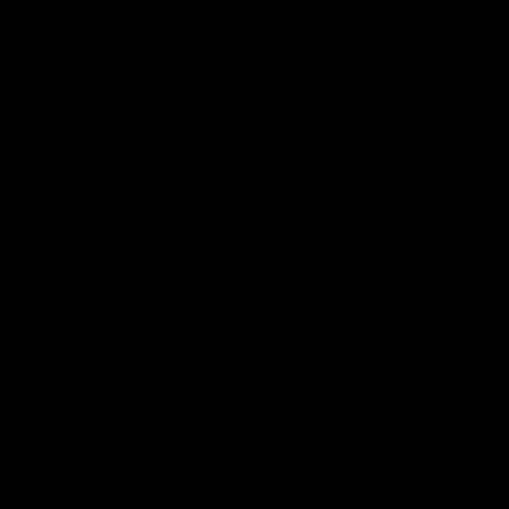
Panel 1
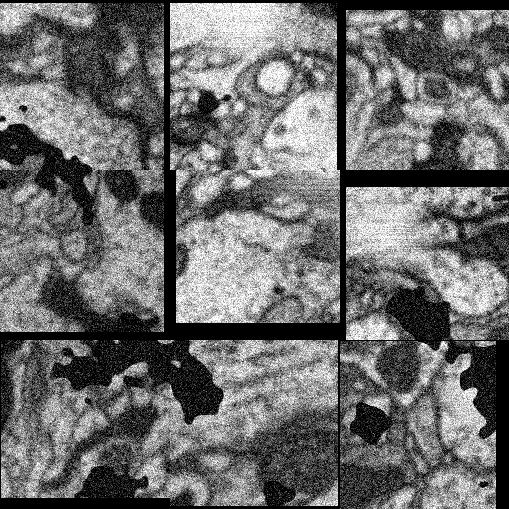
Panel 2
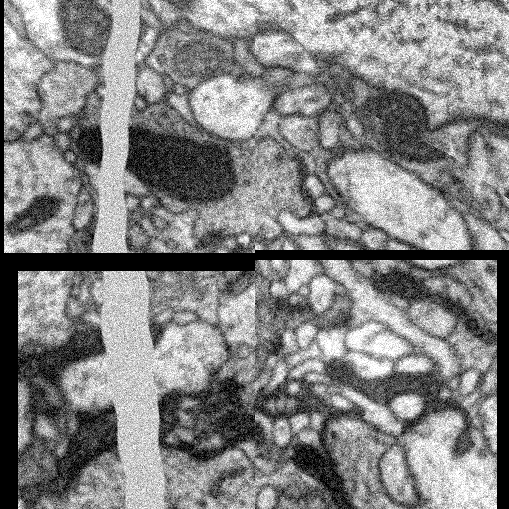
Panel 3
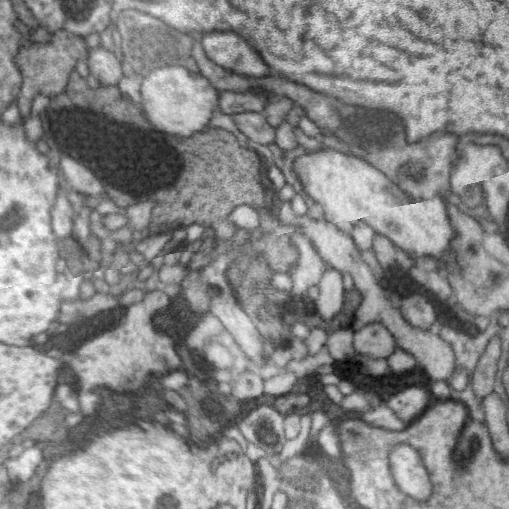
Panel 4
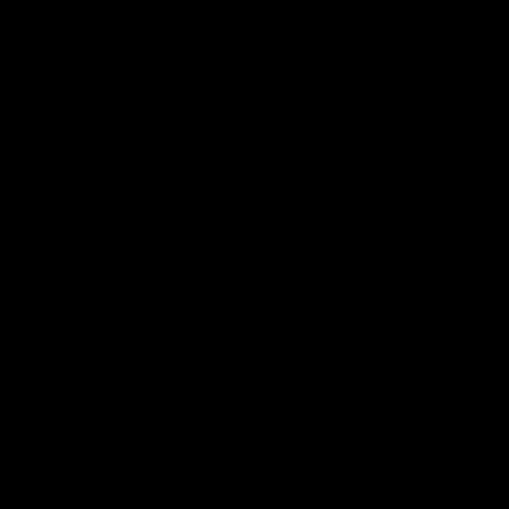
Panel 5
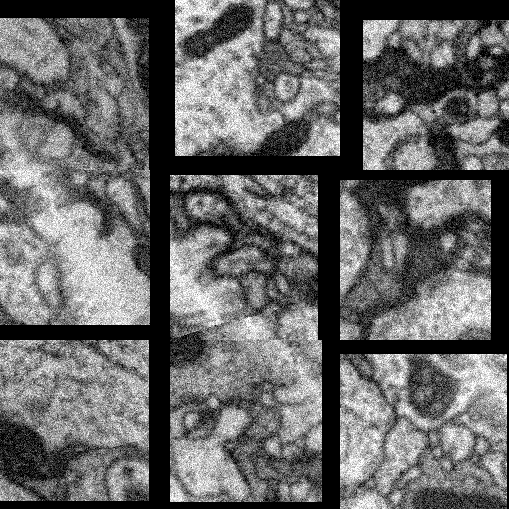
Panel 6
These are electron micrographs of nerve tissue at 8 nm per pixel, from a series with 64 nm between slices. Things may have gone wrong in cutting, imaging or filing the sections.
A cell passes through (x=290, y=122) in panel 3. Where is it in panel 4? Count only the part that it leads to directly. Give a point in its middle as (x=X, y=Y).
(x=255, y=128)

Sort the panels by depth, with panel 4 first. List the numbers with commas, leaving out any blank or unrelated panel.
4, 3, 6, 2

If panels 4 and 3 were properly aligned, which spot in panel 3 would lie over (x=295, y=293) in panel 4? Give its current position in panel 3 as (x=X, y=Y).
(x=286, y=298)

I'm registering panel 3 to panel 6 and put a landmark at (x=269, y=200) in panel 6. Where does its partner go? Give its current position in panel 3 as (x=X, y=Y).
(x=323, y=21)

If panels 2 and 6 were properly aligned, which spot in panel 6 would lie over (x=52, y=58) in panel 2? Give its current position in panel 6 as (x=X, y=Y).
(x=451, y=249)

